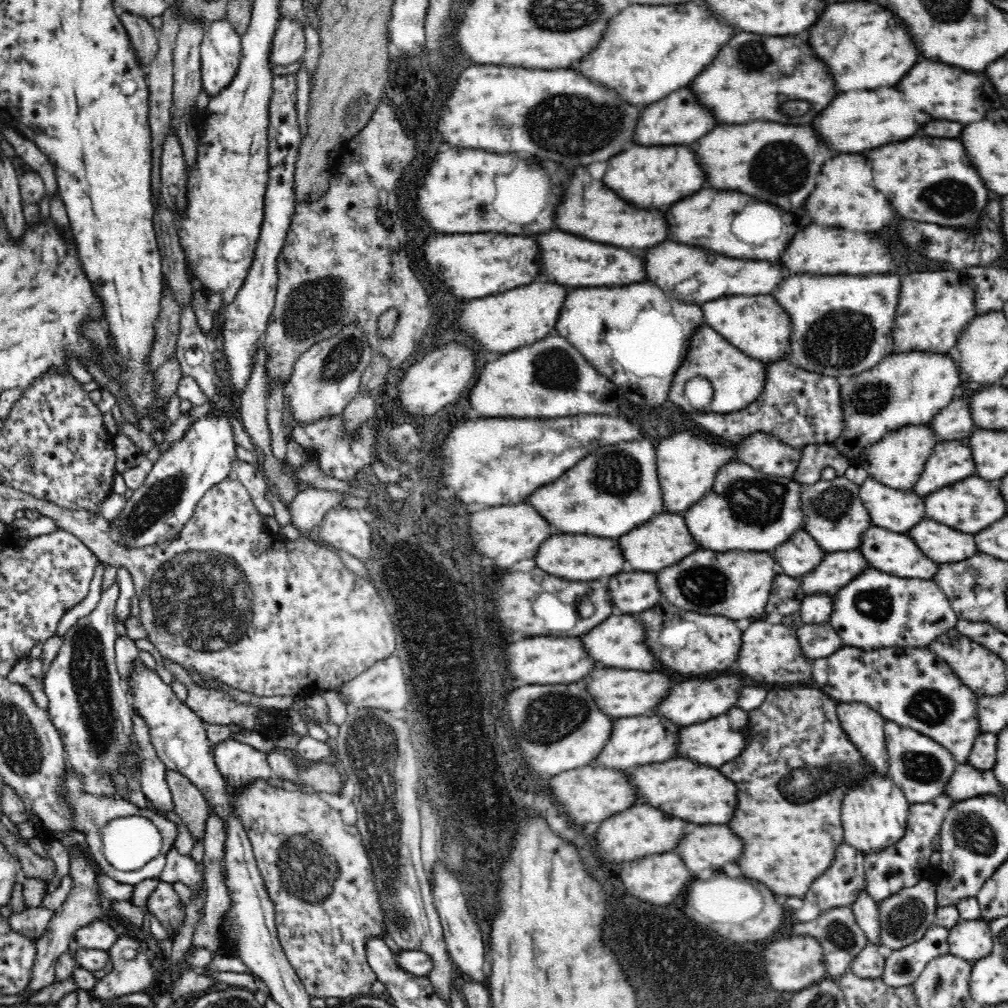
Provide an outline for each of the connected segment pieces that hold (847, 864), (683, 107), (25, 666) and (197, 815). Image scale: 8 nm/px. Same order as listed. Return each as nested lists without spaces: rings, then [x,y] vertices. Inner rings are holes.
[[[842,843],[840,848],[836,848],[836,856],[830,868],[826,868],[812,884],[809,892],[802,897],[802,908],[796,910],[796,918],[800,923],[808,923],[815,920],[821,913],[835,907],[850,907],[859,896],[859,891],[865,890],[866,879],[864,879],[864,854],[850,846]]]
[[[682,88],[678,92],[672,92],[664,100],[648,106],[638,120],[636,126],[636,144],[642,146],[664,146],[664,144],[692,144],[700,140],[704,134],[708,134],[716,126],[712,114],[702,108],[696,98],[690,94],[688,88]]]
[[[28,656],[22,657],[7,674],[7,679],[14,684],[21,684],[29,688],[40,708],[48,708],[49,699],[44,688],[40,687],[40,680],[44,679],[44,664],[40,659],[30,660]]]
[[[167,769],[166,783],[172,793],[172,810],[184,821],[192,842],[203,844],[210,807],[202,793],[178,771]]]

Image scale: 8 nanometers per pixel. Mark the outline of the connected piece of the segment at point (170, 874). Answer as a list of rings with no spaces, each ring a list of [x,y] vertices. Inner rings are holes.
[[[175,848],[167,854],[166,866],[159,880],[162,882],[182,882],[196,895],[204,882],[205,866],[202,862],[196,862],[191,856],[184,856]]]

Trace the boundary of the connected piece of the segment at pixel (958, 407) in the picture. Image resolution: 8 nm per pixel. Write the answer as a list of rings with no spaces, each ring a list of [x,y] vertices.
[[[966,400],[950,402],[940,414],[928,423],[937,440],[960,440],[966,438],[972,430],[972,414]]]

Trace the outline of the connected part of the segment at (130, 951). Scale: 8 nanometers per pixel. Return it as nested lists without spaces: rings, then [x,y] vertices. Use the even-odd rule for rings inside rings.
[[[120,936],[107,954],[114,970],[97,981],[90,990],[94,999],[107,1002],[108,999],[144,991],[153,980],[148,953],[133,937]]]

